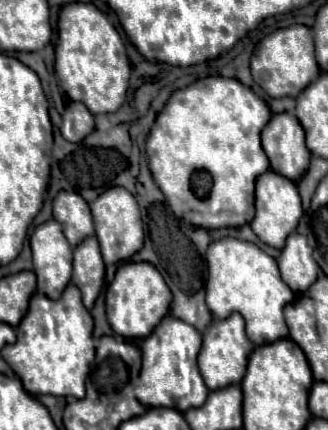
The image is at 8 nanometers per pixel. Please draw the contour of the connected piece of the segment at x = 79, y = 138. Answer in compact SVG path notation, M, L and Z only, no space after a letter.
M70 103L62 114L62 137L70 143L81 143L94 131L94 115L84 103Z

